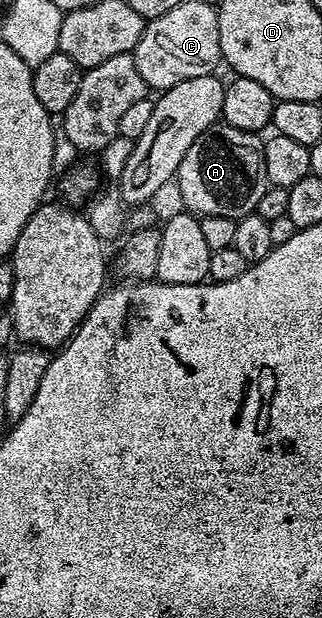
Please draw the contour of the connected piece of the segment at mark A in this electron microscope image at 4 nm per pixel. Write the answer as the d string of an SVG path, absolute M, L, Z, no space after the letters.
M224 121L213 123L196 141L192 141L192 149L184 153L184 161L180 161L176 184L178 191L182 194L185 210L199 216L205 217L228 217L229 219L240 220L245 215L253 215L260 205L260 197L264 197L266 188L266 170L264 169L264 142L261 134L236 129Z

